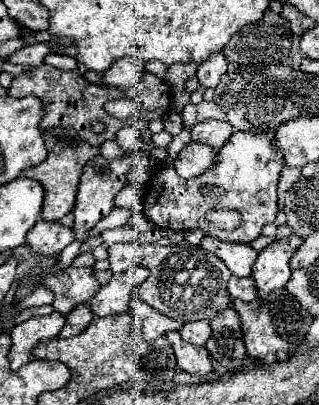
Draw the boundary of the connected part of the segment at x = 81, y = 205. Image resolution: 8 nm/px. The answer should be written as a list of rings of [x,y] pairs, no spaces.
[[[101,155],[93,157],[85,169],[83,169],[83,175],[79,179],[79,193],[77,193],[77,201],[75,201],[75,209],[73,209],[73,215],[75,215],[75,225],[73,225],[73,231],[75,231],[75,237],[77,239],[85,239],[83,235],[95,227],[95,223],[105,217],[115,205],[113,205],[113,197],[121,191],[121,187],[125,185],[125,173],[129,171],[129,167],[133,165],[133,159],[129,155],[123,155],[119,159],[105,159]]]

